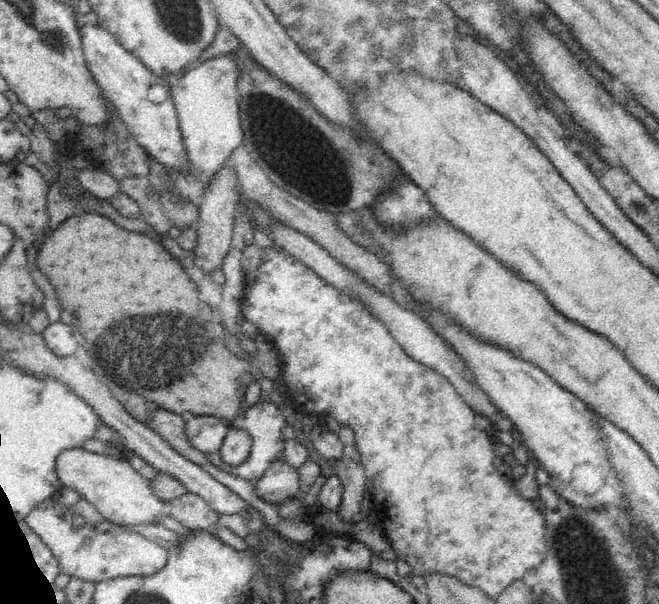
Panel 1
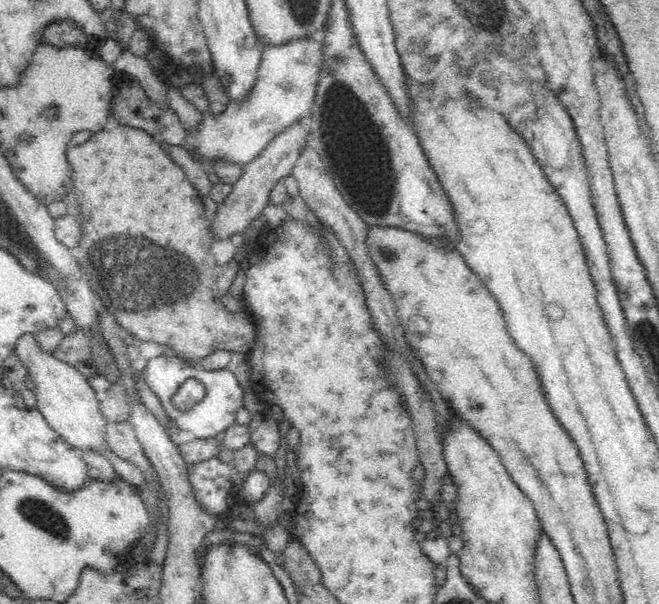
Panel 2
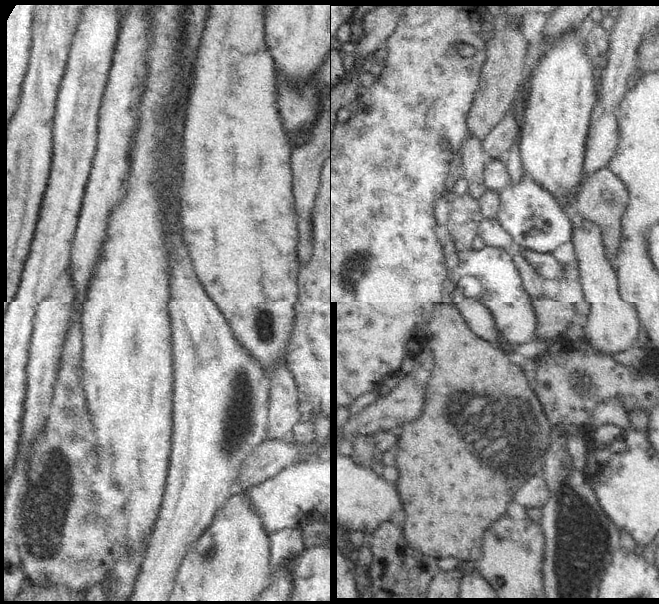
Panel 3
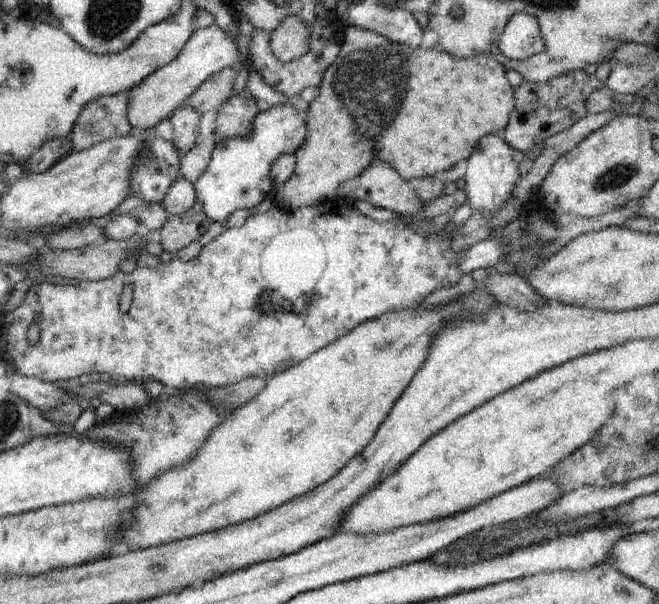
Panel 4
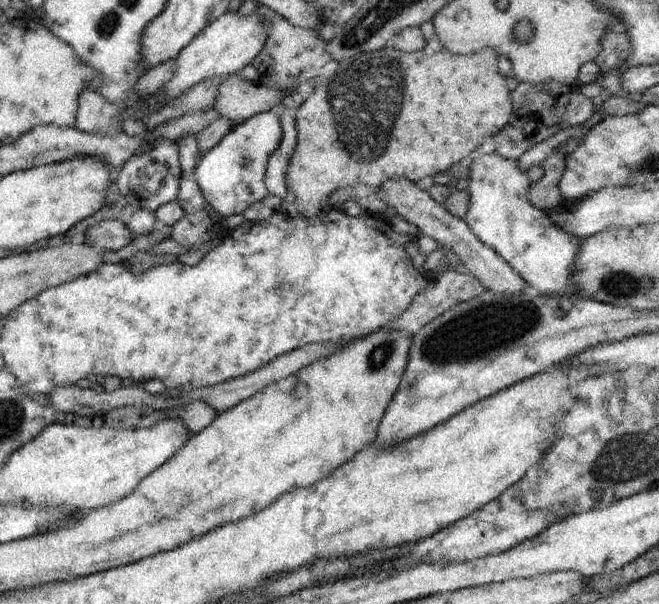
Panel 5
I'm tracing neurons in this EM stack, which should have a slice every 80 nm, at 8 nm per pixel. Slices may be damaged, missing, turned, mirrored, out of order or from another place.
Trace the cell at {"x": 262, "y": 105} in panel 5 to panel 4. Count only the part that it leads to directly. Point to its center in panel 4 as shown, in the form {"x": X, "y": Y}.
{"x": 235, "y": 119}

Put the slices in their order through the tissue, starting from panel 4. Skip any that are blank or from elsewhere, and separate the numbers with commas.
4, 3, 5, 2, 1

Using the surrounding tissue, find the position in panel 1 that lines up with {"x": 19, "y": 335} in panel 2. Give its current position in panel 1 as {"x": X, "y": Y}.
{"x": 56, "y": 452}

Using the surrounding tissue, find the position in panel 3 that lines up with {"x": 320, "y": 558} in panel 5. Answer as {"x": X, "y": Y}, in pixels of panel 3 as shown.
{"x": 117, "y": 174}

